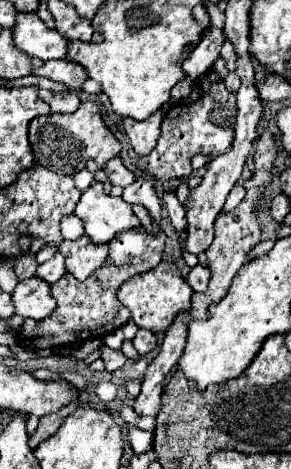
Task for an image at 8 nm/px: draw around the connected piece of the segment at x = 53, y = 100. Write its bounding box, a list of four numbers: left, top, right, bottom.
[39,91,81,113]

